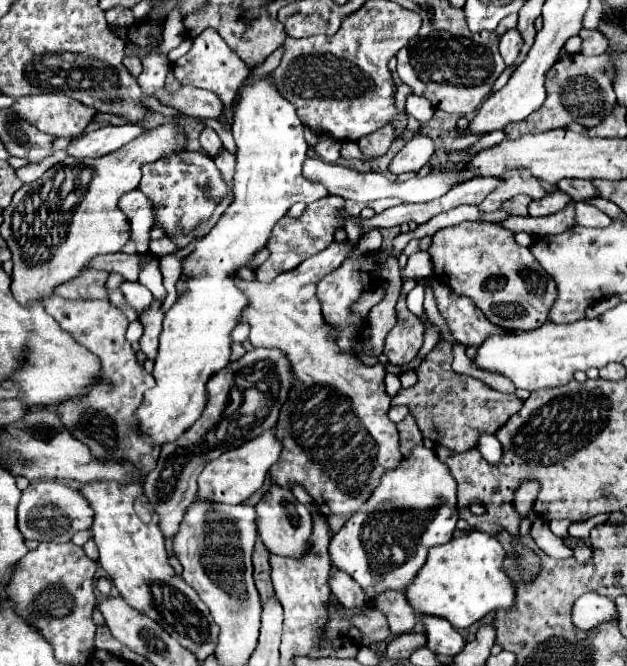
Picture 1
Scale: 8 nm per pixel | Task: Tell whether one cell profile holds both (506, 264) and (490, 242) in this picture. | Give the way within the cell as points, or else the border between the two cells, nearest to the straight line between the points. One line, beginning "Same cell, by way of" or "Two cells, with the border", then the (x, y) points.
Same cell, by way of (498, 253)

